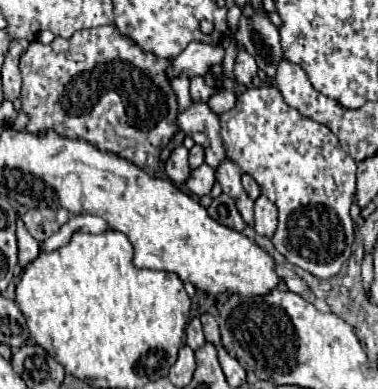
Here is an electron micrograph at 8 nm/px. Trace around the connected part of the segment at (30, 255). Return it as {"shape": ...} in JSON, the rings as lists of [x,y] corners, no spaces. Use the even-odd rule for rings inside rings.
{"shape":[[[17,214],[17,244],[19,244],[19,262],[21,262],[21,266],[27,266],[31,260],[37,258],[39,242],[35,242],[35,238],[23,226],[21,214]]]}

